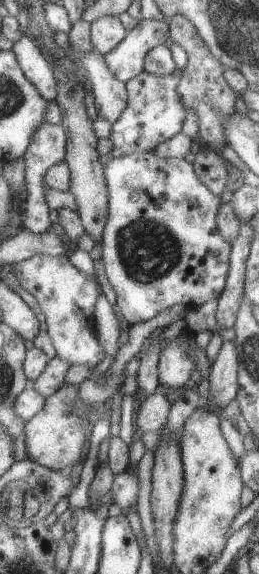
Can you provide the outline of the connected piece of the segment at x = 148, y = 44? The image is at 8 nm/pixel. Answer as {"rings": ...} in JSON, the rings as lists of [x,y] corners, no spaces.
{"rings":[[[167,18],[157,21],[142,20],[140,25],[129,33],[117,50],[107,55],[107,62],[113,74],[125,83],[131,82],[146,71],[148,54],[165,44],[171,37],[170,23]]]}

